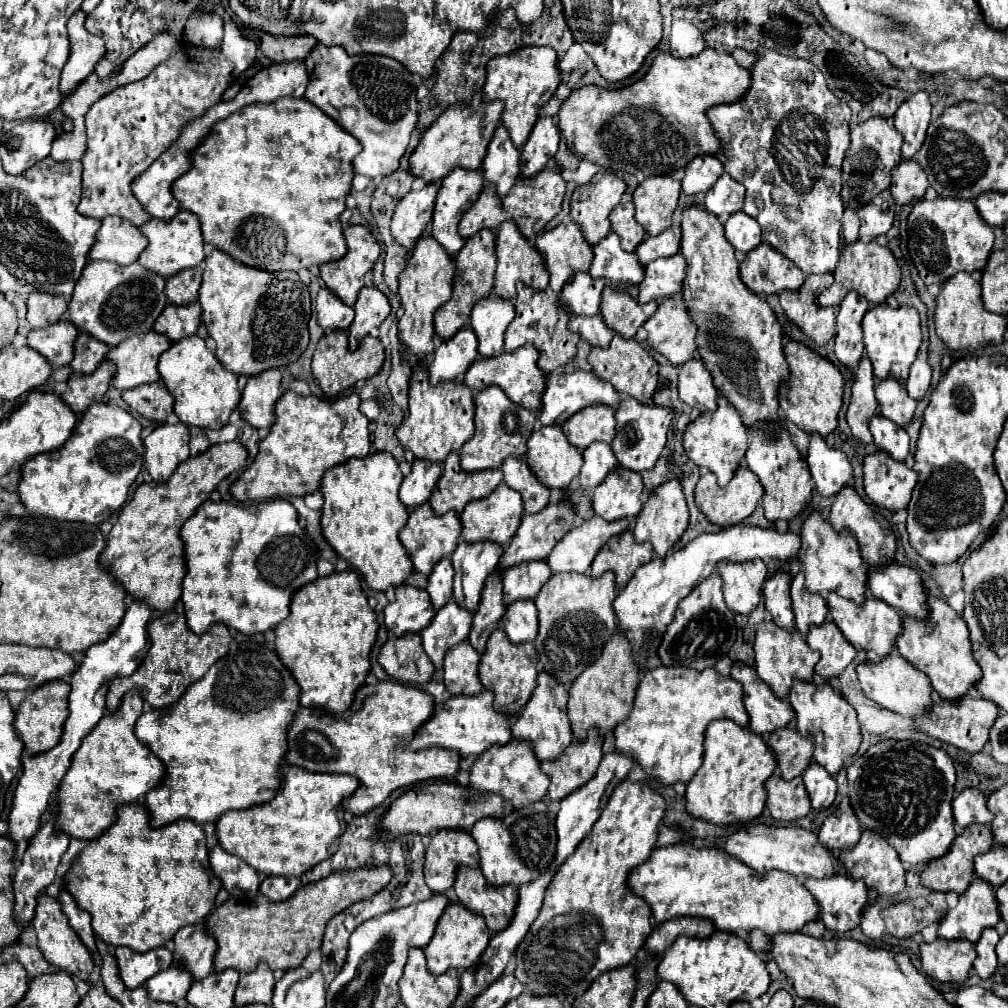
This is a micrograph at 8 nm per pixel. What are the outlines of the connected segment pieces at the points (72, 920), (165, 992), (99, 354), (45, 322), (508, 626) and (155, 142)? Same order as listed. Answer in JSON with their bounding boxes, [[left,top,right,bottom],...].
[[57,884,99,964],[147,960,193,1002],[71,332,109,374],[27,292,67,328],[501,600,537,644],[77,20,257,226]]

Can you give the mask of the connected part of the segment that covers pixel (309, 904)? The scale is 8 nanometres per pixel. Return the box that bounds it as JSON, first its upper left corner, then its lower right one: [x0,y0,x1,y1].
[207,866,393,1006]

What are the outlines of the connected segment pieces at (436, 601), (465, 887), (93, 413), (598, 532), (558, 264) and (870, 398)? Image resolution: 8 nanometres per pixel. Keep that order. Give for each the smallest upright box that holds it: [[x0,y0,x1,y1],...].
[[427,558,453,610],[453,868,519,934],[19,402,145,524],[547,516,629,574],[535,222,593,294],[847,354,879,444]]

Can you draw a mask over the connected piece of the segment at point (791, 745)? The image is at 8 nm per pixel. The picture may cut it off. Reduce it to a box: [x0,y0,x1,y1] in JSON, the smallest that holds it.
[767,730,811,780]

